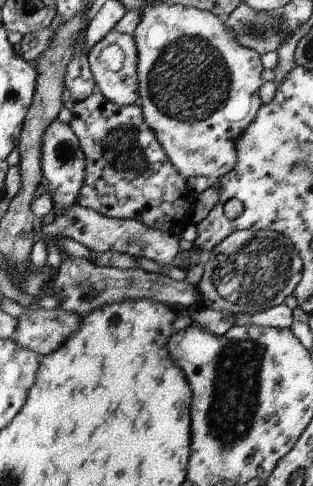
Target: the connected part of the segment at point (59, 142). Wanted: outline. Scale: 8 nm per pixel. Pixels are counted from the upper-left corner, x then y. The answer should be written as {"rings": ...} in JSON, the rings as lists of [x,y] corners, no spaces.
{"rings":[[[57,119],[51,122],[51,126],[47,128],[42,136],[42,176],[45,178],[48,188],[52,193],[53,210],[56,216],[57,209],[64,209],[76,203],[83,179],[85,178],[85,159],[82,151],[81,143],[78,141],[78,135],[71,130],[71,127]]]}

